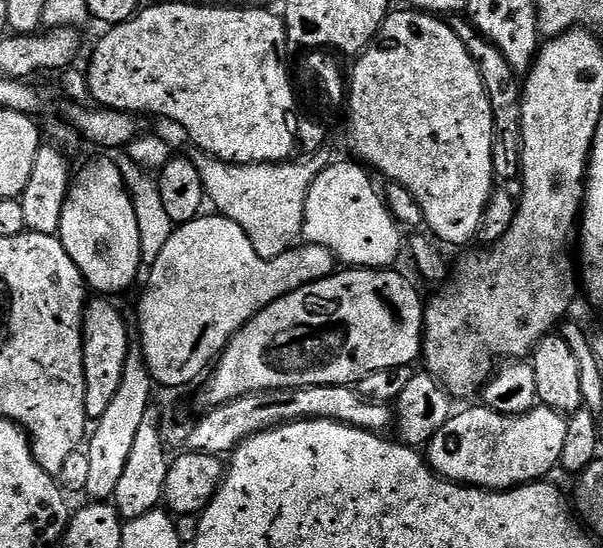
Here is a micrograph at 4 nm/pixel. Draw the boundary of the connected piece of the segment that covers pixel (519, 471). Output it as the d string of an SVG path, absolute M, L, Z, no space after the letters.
M484 404L471 406L468 410L452 413L450 420L441 424L437 436L433 436L425 447L427 465L448 482L458 482L460 486L478 486L480 490L514 490L529 482L537 482L548 477L551 469L556 469L561 460L561 448L565 448L567 418L551 407L535 405L523 415L502 415Z

